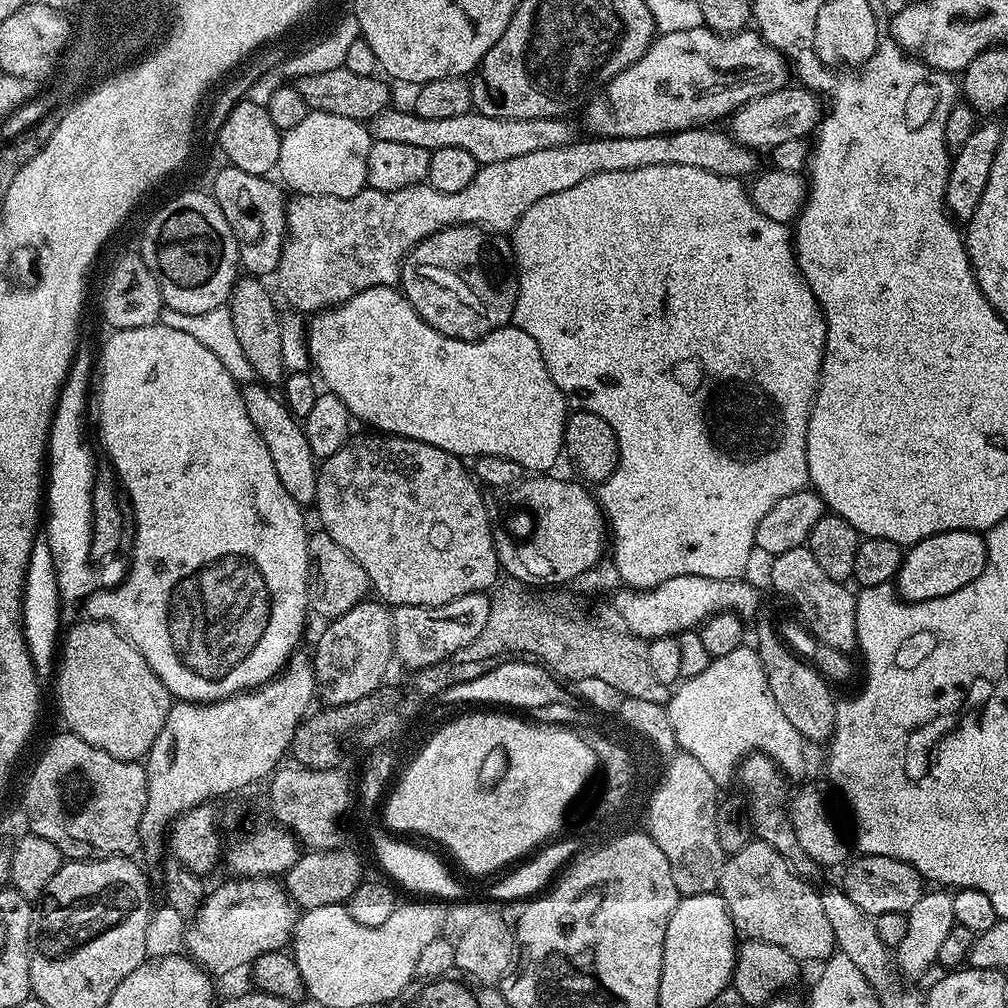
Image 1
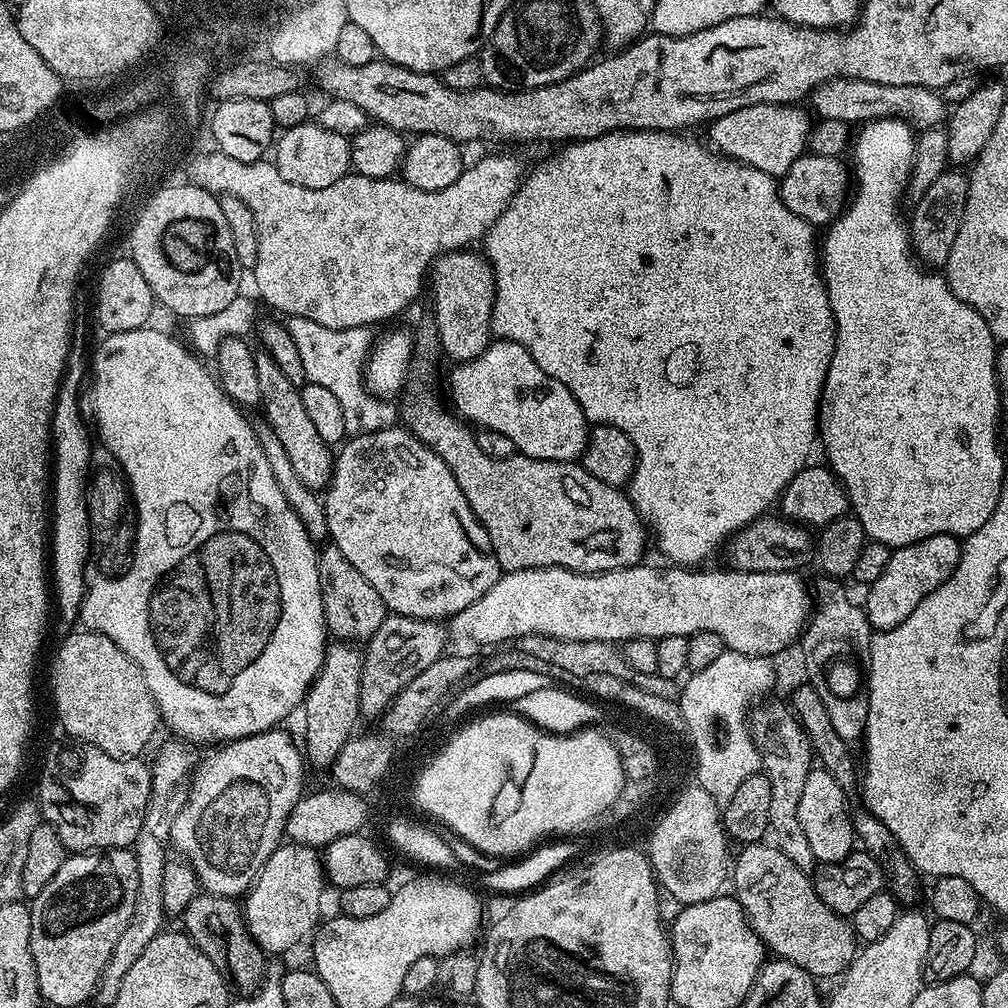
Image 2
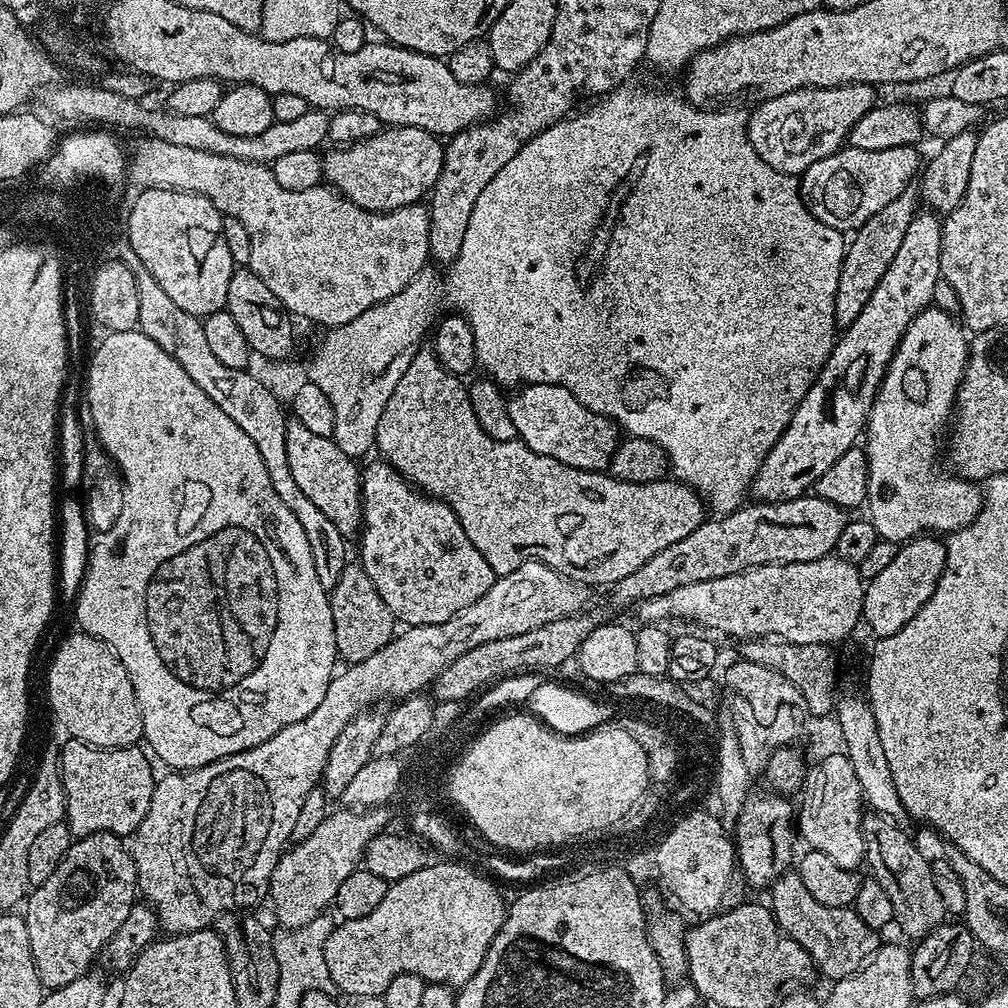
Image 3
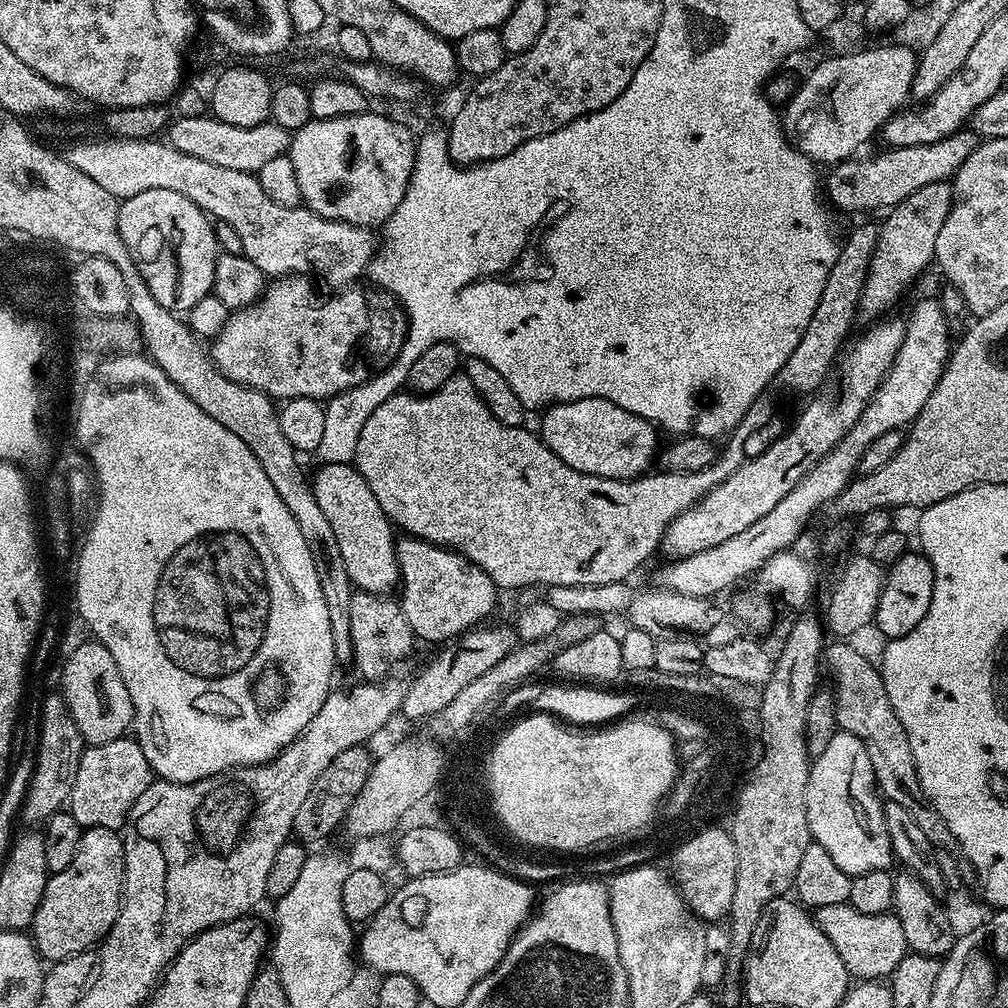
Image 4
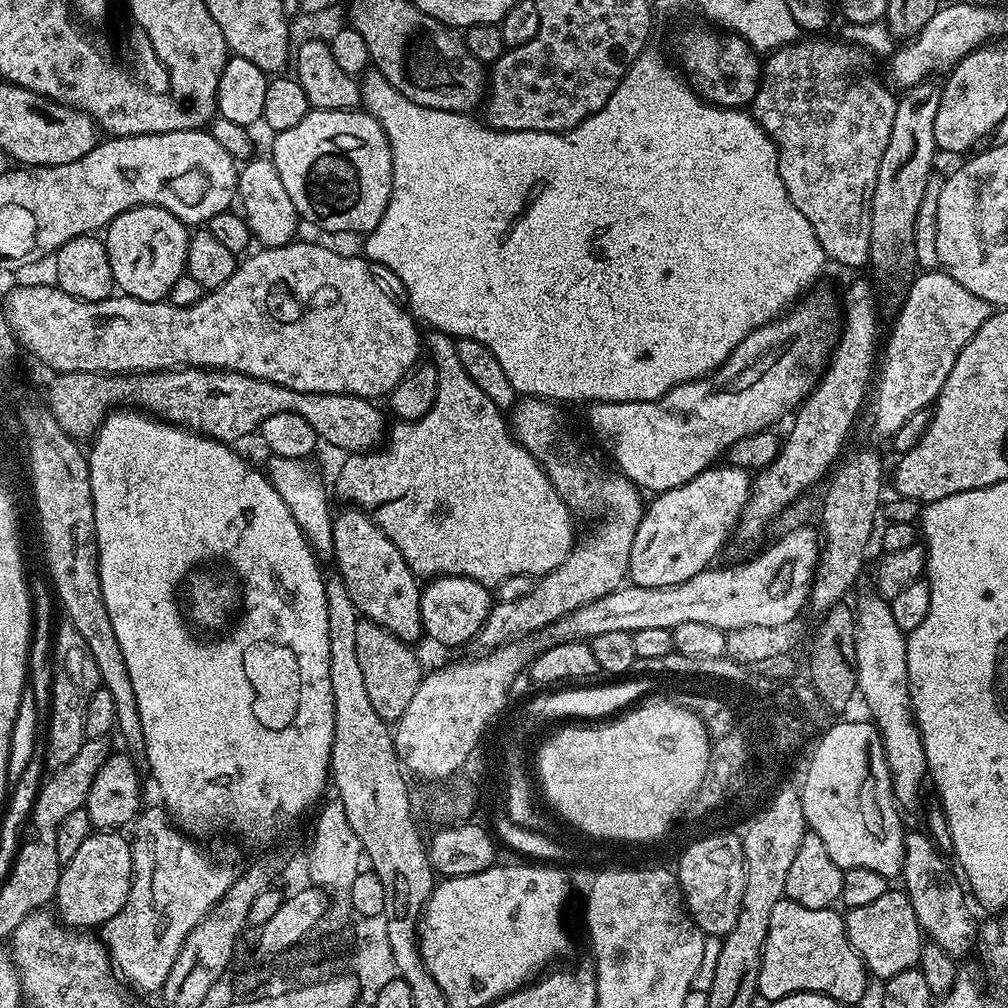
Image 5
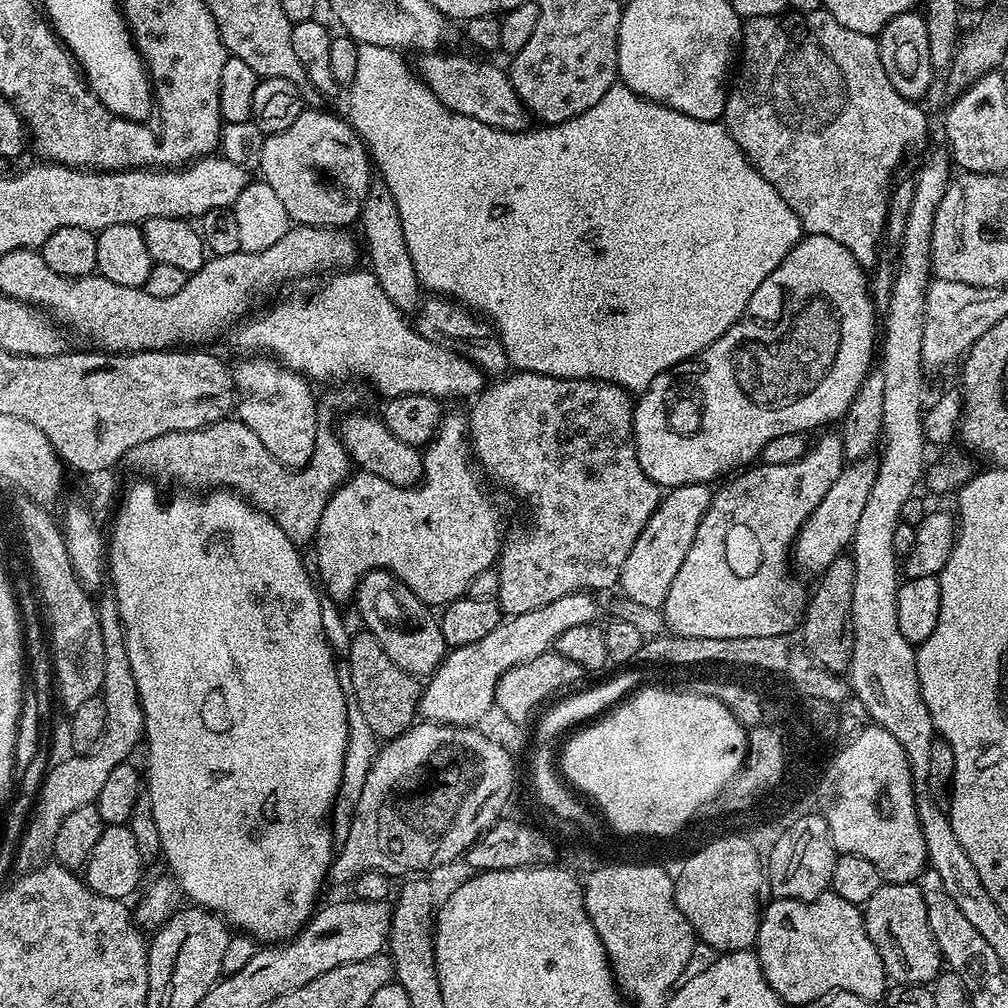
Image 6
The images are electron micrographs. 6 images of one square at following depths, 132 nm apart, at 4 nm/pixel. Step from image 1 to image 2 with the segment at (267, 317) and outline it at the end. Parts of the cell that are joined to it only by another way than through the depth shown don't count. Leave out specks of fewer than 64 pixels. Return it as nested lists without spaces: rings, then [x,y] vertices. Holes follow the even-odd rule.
[[[266,351],[256,352],[254,366],[258,373],[258,390],[260,391],[259,407],[264,408],[263,419],[278,434],[278,442],[282,442],[286,454],[290,458],[290,466],[294,466],[294,474],[302,478],[305,486],[313,490],[327,489],[332,477],[334,463],[333,449],[318,435],[313,420],[302,402],[300,388],[282,374],[278,362]]]

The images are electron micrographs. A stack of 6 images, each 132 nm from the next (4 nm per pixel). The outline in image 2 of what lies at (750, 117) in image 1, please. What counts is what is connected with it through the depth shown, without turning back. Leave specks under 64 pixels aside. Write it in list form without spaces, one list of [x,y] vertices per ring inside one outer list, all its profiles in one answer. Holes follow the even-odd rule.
[[[839,76],[819,84],[810,97],[811,111],[821,120],[841,120],[849,126],[860,126],[870,120],[901,118],[915,127],[939,127],[948,116],[948,104],[935,89],[914,86],[886,86],[858,78]]]

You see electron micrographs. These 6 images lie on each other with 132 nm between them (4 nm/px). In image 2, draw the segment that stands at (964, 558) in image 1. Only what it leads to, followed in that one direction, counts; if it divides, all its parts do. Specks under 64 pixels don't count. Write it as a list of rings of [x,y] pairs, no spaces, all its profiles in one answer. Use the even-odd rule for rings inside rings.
[[[934,534],[913,544],[893,548],[890,562],[886,562],[886,570],[882,570],[874,583],[867,585],[868,597],[862,600],[864,613],[873,629],[885,632],[906,622],[906,618],[914,614],[918,602],[934,594],[938,586],[948,581],[948,576],[958,566],[961,551],[961,541],[950,534]]]

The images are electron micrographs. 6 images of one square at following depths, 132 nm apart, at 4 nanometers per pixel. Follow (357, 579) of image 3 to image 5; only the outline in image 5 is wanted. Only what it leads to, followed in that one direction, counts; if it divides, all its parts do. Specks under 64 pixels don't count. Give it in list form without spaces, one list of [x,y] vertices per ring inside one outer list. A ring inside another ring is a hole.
[[[361,619],[358,626],[356,645],[358,666],[362,666],[362,679],[366,681],[366,694],[378,718],[389,722],[400,720],[402,714],[406,714],[406,706],[410,706],[414,690],[418,690],[422,679],[420,660],[415,652],[417,649],[411,644],[403,644],[390,630],[366,619]]]

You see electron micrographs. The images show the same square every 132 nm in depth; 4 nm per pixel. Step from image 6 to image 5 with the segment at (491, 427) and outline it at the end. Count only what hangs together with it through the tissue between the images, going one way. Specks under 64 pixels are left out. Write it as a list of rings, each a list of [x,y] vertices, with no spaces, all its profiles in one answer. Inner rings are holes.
[[[535,398],[517,399],[510,412],[510,427],[516,441],[544,468],[544,473],[550,478],[554,490],[566,502],[566,506],[572,509],[573,513],[584,516],[600,516],[596,524],[596,530],[588,537],[581,539],[572,547],[572,552],[553,572],[548,572],[535,581],[533,588],[524,597],[512,602],[493,603],[492,609],[488,611],[486,622],[482,630],[477,634],[474,644],[480,650],[491,650],[502,644],[519,641],[530,632],[545,629],[555,620],[569,612],[581,608],[590,602],[610,594],[614,590],[625,587],[628,580],[628,567],[630,566],[630,546],[634,546],[634,534],[638,534],[638,526],[642,522],[646,511],[646,500],[641,489],[630,482],[615,467],[603,464],[592,452],[583,452],[572,440],[560,440],[560,416],[556,413],[557,405],[550,400],[538,400]]]

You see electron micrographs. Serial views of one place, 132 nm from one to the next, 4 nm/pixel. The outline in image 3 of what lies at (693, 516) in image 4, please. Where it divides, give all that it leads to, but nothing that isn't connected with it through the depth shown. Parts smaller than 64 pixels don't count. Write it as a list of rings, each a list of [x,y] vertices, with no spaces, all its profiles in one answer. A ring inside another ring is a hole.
[[[920,210],[913,216],[898,245],[898,254],[894,254],[894,262],[890,262],[886,274],[874,286],[874,294],[870,294],[870,302],[862,306],[862,314],[854,318],[852,325],[839,333],[831,354],[816,375],[816,383],[802,398],[788,428],[752,480],[750,492],[757,501],[793,500],[805,495],[833,462],[842,458],[846,450],[857,447],[856,439],[861,439],[865,431],[872,401],[896,347],[912,319],[933,303],[932,295],[936,287],[941,287],[943,230],[941,217],[931,210]]]

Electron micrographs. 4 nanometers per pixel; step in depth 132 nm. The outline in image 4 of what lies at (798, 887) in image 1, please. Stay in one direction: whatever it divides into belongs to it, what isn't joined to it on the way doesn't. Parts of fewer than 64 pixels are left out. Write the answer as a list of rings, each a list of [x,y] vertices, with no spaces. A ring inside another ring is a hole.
[[[839,904],[815,909],[814,919],[816,925],[826,934],[826,938],[834,942],[834,950],[838,950],[842,962],[846,962],[849,977],[857,981],[883,981],[891,977],[904,956],[910,952],[906,934],[902,931],[902,922],[898,922],[892,912],[861,914],[848,904]]]

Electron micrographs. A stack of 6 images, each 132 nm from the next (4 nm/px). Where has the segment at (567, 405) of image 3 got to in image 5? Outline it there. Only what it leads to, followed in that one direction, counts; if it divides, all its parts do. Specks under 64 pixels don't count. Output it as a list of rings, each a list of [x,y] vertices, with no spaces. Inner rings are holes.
[[[815,292],[805,295],[799,303],[769,324],[752,329],[715,372],[701,376],[699,380],[675,384],[657,400],[593,403],[589,407],[592,409],[588,412],[588,424],[616,459],[614,464],[620,473],[645,493],[659,494],[674,490],[674,486],[682,486],[690,482],[690,478],[713,467],[719,461],[716,459],[719,456],[721,459],[728,448],[738,442],[738,438],[771,429],[775,420],[799,408],[828,367],[842,327],[842,312],[837,297],[835,300],[828,292]]]

